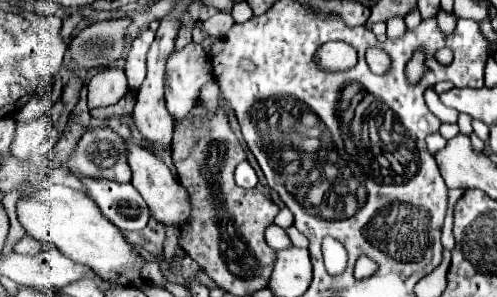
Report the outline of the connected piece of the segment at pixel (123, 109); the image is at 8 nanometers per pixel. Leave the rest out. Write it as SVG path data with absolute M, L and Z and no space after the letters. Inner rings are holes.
M126 92L116 104L104 106L104 108L94 108L92 116L94 118L120 118L120 116L130 116L136 104L136 92Z

